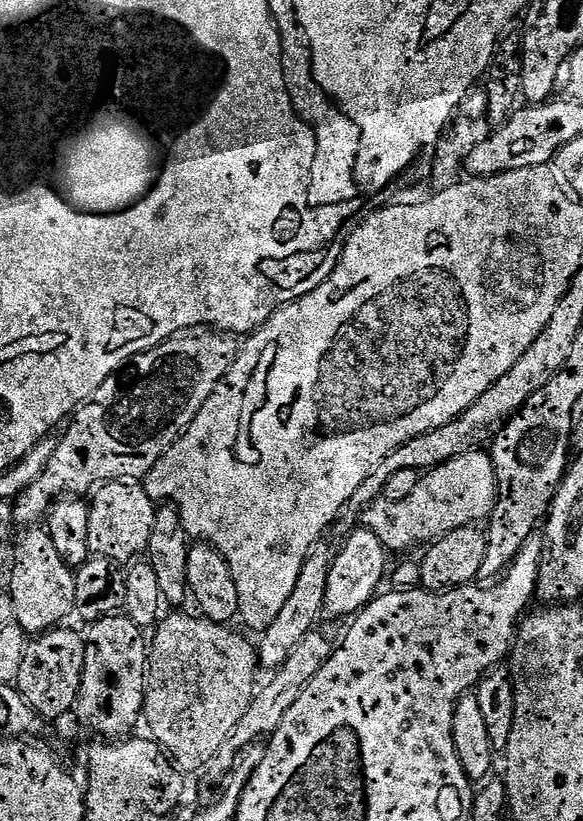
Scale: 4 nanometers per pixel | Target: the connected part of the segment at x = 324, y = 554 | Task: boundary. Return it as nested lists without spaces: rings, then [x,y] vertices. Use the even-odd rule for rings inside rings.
[[[321,536],[312,544],[308,556],[299,568],[292,595],[289,596],[270,628],[262,632],[257,639],[259,665],[263,669],[273,670],[280,666],[295,642],[317,625],[335,550],[335,543],[332,544],[326,536]]]

